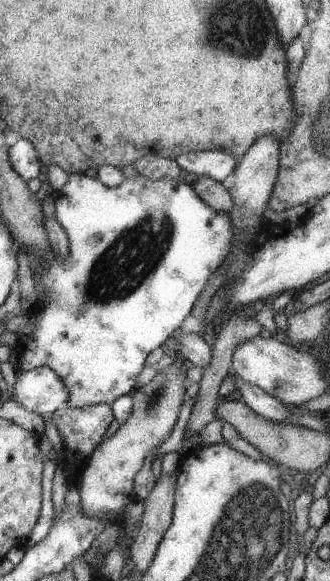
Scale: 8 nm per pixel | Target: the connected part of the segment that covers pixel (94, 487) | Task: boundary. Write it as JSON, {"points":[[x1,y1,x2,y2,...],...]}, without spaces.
{"points":[[182,359,181,361,178,360,177,363,164,360,162,364,158,365,157,371,155,372,153,378,147,384,144,384,142,387,136,387,130,394,133,403,132,403,132,410,130,412,130,416,128,416,126,422,121,424,117,428,116,432,114,432,114,434,110,436,110,438,104,440,104,442,100,442,99,445,96,445,95,449,89,454,86,463,82,467,81,477,78,479,79,491,80,491,80,506,84,514,90,517,96,517,97,519,102,519,106,524,109,524,110,522,119,522,119,521,108,521,105,518,105,514,107,512,121,511,122,508,124,508,124,505,130,502,130,498,132,498,132,476,136,474,136,470,140,470,140,466,142,466,142,458,146,456,146,452,148,452,150,448,154,448,154,446,156,446,156,444,158,444,160,440,164,440,164,436,166,436,166,434,168,434,168,432,172,430,172,424,174,424,174,420,176,420,176,414,178,414,178,408,180,408,180,402,182,402,182,392,184,392,184,378,180,376,180,372,182,372,182,370,178,368,178,363,182,362,186,363,186,361,183,361]]}

